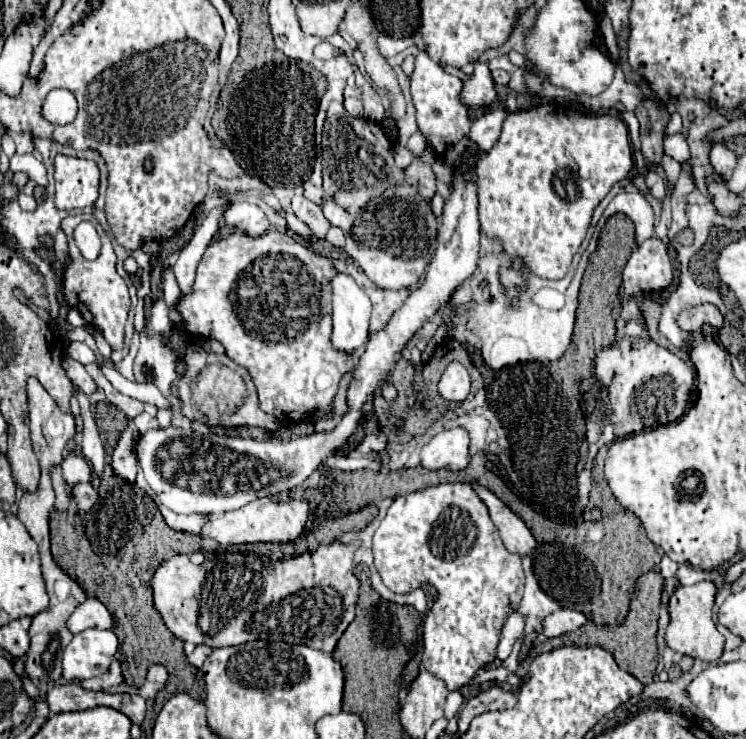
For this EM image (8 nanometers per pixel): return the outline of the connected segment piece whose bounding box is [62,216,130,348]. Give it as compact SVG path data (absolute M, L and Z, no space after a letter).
M68 216L62 220L62 230L68 238L70 246L70 264L64 270L64 296L68 304L84 316L88 324L98 328L102 336L108 340L112 348L122 348L122 338L124 338L124 322L128 316L128 290L124 280L118 276L116 271L116 255L112 247L111 239L101 226L97 226L97 232L101 240L101 253L99 259L94 261L84 260L72 237L74 228L84 220L86 216Z

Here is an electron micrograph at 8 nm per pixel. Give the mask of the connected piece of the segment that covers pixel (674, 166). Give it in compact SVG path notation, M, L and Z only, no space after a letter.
M664 156L664 158L662 158L662 168L664 168L664 172L666 172L668 186L674 188L676 182L678 182L678 176L680 176L680 162L672 160L670 156Z

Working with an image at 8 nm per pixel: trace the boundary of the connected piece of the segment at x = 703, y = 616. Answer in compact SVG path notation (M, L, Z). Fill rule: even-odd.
M698 582L694 586L676 588L676 592L670 598L670 624L666 630L666 644L674 652L702 662L712 662L722 656L724 638L712 622L714 594L716 594L716 586L712 582Z

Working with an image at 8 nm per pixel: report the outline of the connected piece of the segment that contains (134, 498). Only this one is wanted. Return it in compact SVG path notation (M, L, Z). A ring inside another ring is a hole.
M98 402L94 408L94 418L100 430L100 436L106 446L106 466L100 476L98 498L100 502L94 506L92 514L50 512L50 542L54 562L80 584L80 588L110 608L114 616L114 632L120 634L120 652L126 658L128 668L148 668L150 664L166 666L170 678L166 684L166 692L162 690L156 702L156 712L160 710L160 700L168 696L186 692L196 700L204 700L206 694L202 686L198 686L198 670L188 664L188 682L186 682L186 654L182 650L182 642L166 628L162 616L154 608L150 578L154 570L174 554L190 554L202 548L203 552L215 554L219 544L213 539L203 538L199 534L172 530L154 500L140 490L136 484L126 484L120 476L114 476L110 468L110 456L114 452L114 444L118 442L118 434L126 428L128 416L110 406L108 402Z

